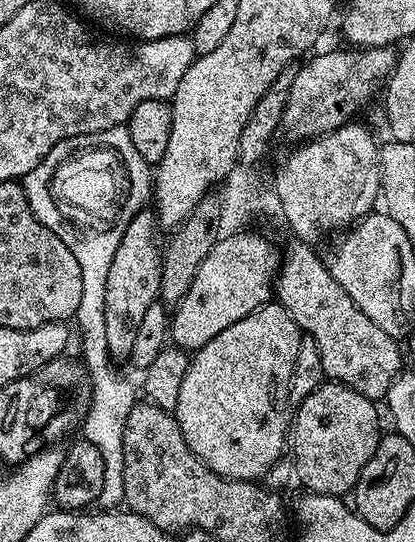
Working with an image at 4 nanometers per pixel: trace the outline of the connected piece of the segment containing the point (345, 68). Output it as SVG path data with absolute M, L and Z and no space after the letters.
M343 48L320 53L317 57L309 56L303 62L305 65L297 68L294 83L290 86L286 111L280 120L282 133L285 133L292 143L303 143L323 137L325 133L332 133L338 127L349 124L355 118L352 116L376 92L377 96L392 76L392 68L395 67L398 56L395 48Z

